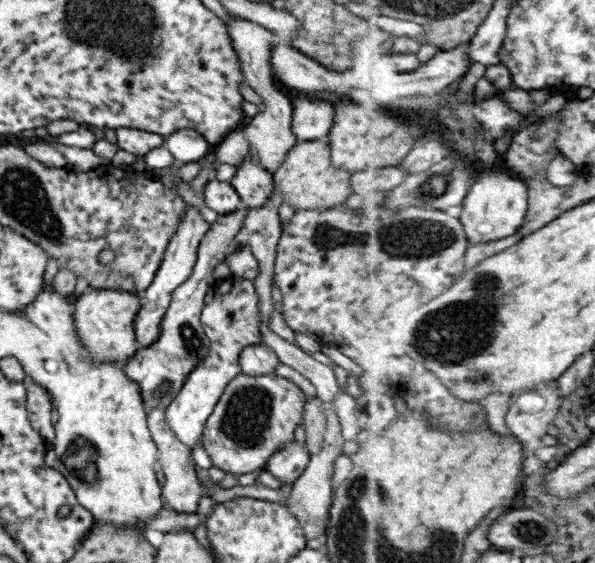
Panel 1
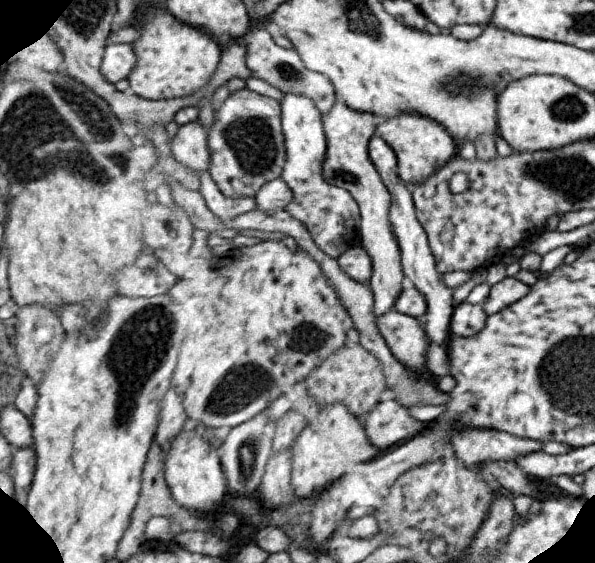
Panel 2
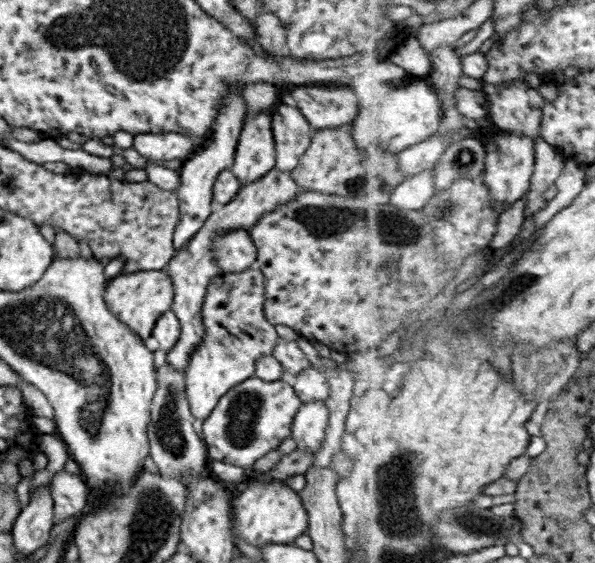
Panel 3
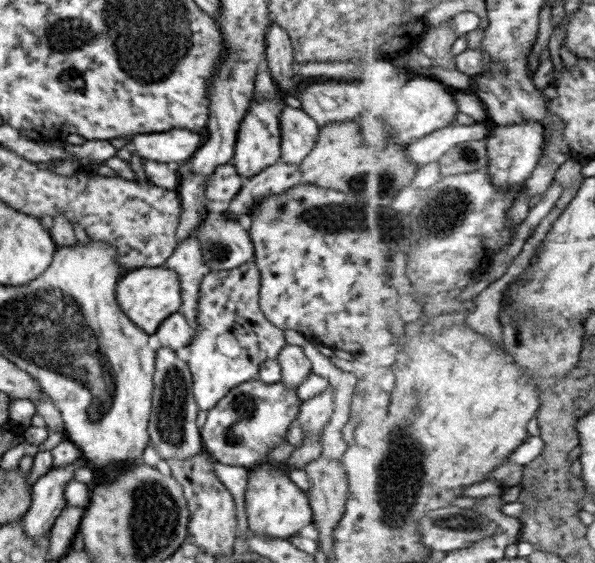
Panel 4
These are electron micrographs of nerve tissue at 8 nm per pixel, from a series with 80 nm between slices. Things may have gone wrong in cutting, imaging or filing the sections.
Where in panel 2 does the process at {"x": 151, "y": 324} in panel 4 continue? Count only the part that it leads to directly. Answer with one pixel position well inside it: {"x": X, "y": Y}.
{"x": 422, "y": 145}

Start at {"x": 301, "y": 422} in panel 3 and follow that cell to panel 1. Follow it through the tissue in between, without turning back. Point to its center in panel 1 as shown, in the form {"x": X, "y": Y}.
{"x": 289, "y": 463}

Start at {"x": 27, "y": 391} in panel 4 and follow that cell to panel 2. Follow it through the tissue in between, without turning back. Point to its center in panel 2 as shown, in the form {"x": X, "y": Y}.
{"x": 565, "y": 15}

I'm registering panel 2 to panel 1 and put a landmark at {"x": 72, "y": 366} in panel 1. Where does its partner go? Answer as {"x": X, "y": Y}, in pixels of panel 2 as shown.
{"x": 420, "y": 74}

